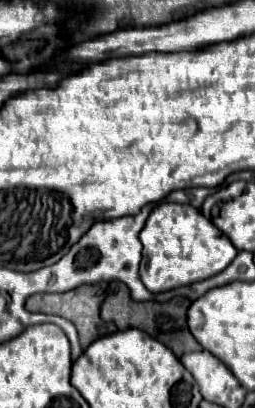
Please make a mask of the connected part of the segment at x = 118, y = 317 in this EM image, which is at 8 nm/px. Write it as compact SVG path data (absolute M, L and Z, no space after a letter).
M113 281L109 289L119 289L119 291L109 291L103 307L101 307L101 319L103 321L113 321L117 329L129 329L129 327L139 327L141 331L149 331L151 337L157 337L161 343L165 343L177 357L183 357L185 353L191 351L201 351L203 347L197 343L197 339L191 335L187 327L187 309L191 301L187 297L177 297L167 303L157 303L157 301L133 301L129 295L129 289L121 281Z

